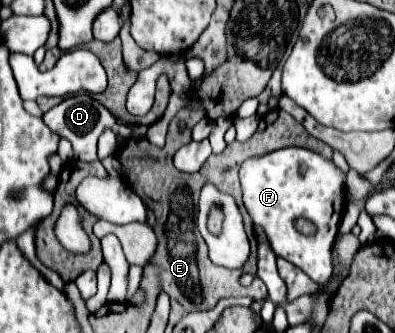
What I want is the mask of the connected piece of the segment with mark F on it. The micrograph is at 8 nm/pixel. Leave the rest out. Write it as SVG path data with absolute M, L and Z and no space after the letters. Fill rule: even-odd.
M280 148L268 152L266 156L248 158L240 168L240 182L242 182L242 202L246 212L252 218L254 226L260 226L278 258L284 258L306 272L314 282L326 284L332 276L332 246L336 240L336 224L340 224L344 212L344 172L334 166L332 160L306 150L306 148ZM296 218L304 218L316 226L316 234L302 234L296 230Z

